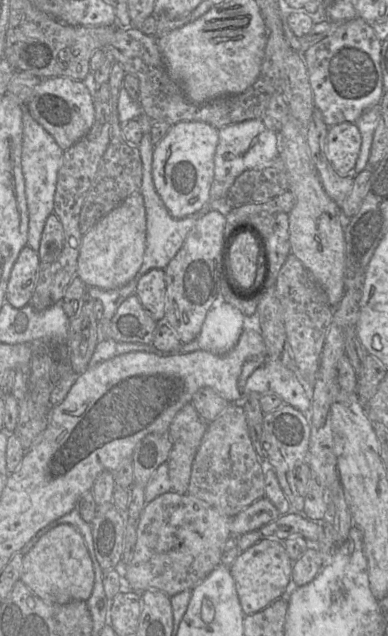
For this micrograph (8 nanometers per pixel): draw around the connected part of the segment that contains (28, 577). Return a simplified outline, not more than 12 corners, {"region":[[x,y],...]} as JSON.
{"region":[[69,524],[24,555],[20,579],[48,603],[87,601],[94,569]]}

